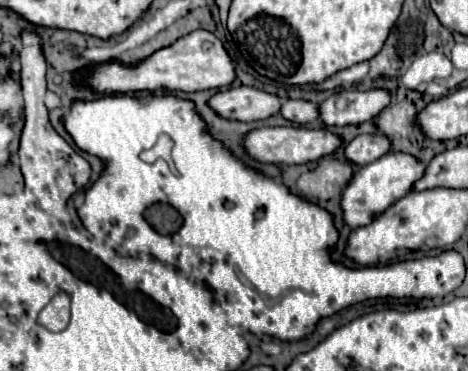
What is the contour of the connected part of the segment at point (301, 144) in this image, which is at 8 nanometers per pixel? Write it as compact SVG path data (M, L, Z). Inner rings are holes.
M304 126L256 128L256 130L250 130L242 140L244 152L250 158L254 158L256 162L262 162L262 164L304 164L304 162L312 162L312 160L318 160L326 154L332 154L340 144L342 144L342 140L326 128L312 130L312 128L304 128Z

